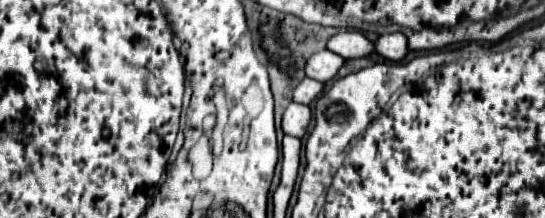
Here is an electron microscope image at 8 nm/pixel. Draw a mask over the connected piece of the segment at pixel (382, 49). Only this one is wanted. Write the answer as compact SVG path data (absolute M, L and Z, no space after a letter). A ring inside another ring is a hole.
M395 32L395 34L383 34L383 36L379 36L379 40L375 42L375 50L383 58L399 62L399 60L403 60L407 56L409 46L407 46L407 38L401 32Z

